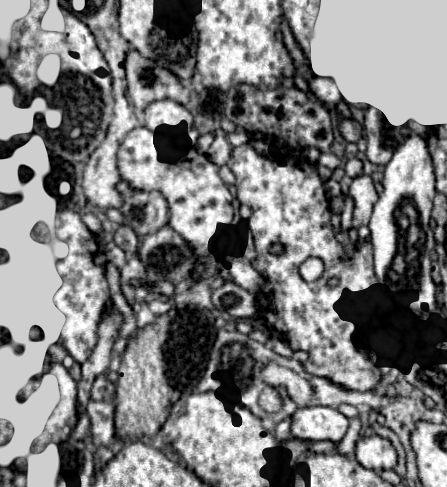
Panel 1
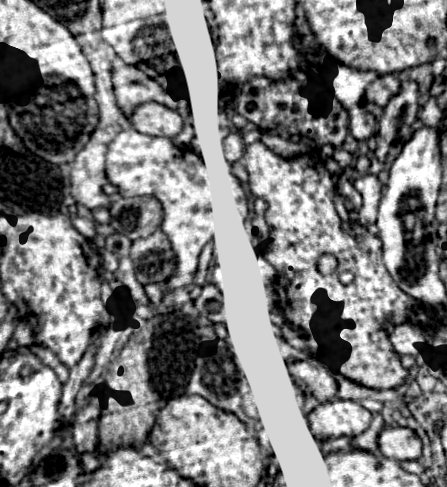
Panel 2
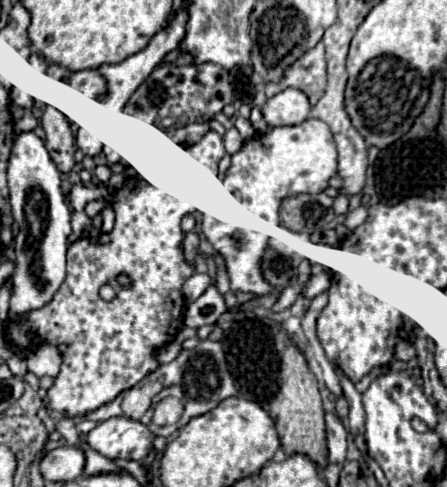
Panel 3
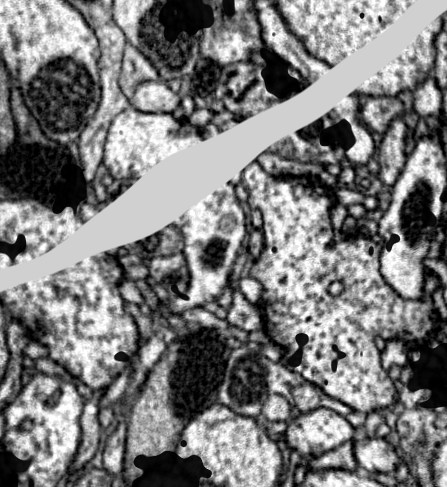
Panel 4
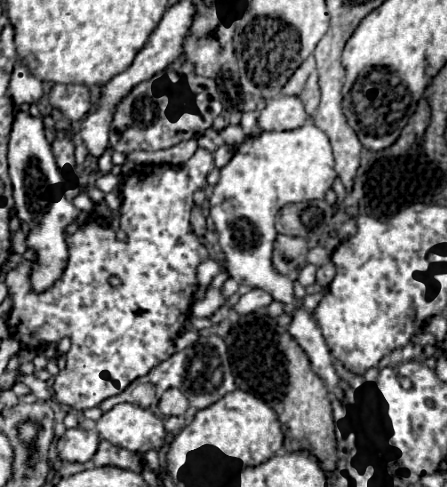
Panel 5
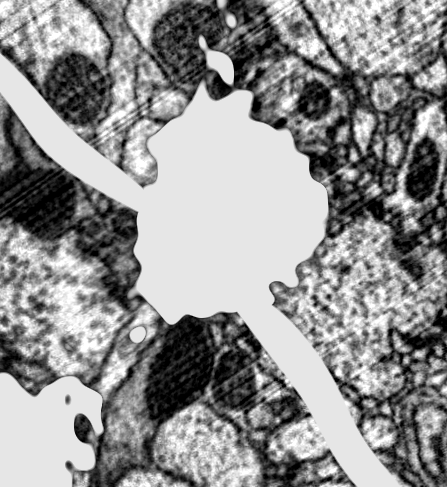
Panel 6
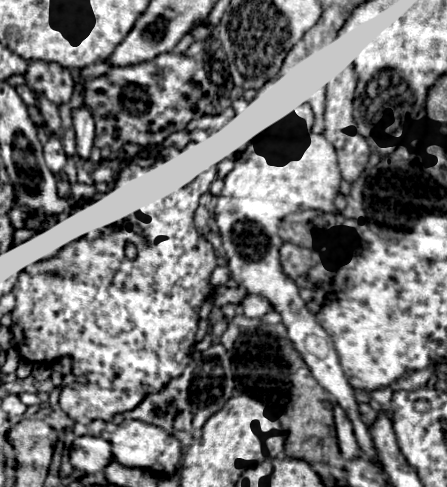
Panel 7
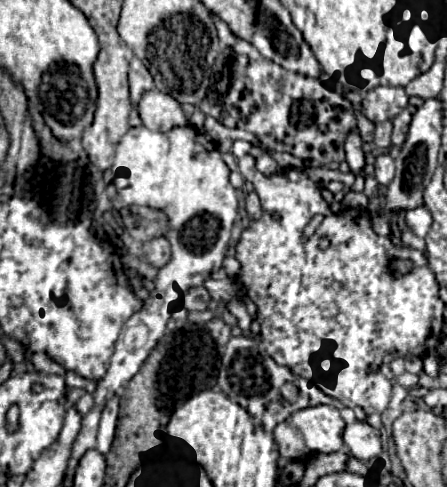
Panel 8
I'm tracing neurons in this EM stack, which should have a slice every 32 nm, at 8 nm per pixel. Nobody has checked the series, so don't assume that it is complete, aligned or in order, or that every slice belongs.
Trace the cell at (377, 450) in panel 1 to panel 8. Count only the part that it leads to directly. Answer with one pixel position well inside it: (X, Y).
(363, 441)

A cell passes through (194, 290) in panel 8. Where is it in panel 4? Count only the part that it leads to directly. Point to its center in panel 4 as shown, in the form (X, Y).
(205, 317)

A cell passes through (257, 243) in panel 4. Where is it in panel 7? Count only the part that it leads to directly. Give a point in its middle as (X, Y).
(201, 220)

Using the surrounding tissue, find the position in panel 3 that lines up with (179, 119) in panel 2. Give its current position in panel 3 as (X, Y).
(264, 107)

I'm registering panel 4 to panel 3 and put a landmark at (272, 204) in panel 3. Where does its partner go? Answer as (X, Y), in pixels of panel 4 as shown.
(189, 230)

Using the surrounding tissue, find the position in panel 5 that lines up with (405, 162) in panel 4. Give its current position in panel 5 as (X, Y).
(50, 145)

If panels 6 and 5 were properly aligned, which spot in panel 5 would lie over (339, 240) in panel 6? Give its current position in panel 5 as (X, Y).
(119, 251)

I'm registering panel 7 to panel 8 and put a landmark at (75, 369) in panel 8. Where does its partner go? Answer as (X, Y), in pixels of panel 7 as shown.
(383, 385)

